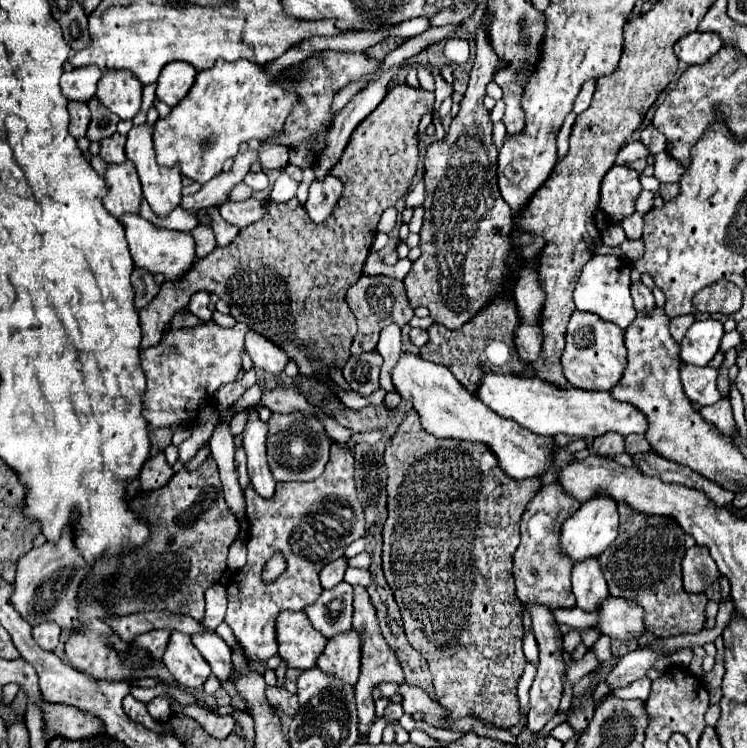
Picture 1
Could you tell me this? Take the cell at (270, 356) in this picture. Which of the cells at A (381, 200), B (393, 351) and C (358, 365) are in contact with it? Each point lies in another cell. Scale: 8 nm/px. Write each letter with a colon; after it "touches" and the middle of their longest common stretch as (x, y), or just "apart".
A: touches (271, 342)
B: apart
C: apart

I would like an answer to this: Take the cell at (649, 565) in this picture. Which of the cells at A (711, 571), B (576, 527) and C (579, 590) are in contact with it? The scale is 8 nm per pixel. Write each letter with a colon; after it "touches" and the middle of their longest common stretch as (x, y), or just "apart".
A: touches (681, 578)
B: touches (617, 534)
C: touches (603, 576)

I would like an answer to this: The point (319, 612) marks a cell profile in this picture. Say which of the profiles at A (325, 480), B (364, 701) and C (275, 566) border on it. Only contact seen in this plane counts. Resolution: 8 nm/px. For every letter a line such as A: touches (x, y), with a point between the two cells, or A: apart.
A: touches (312, 601)
B: touches (352, 607)
C: apart

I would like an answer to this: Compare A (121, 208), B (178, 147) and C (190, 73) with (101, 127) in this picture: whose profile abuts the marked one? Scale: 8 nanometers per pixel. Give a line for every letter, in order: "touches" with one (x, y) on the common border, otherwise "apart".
A: apart
B: apart
C: apart

